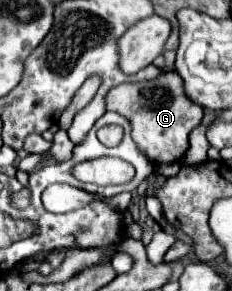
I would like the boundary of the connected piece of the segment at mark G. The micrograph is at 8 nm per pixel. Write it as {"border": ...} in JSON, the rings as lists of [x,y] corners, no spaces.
{"border":[[[161,72],[153,80],[119,84],[107,92],[105,106],[109,112],[117,112],[129,120],[133,142],[153,166],[173,164],[185,158],[189,134],[203,118],[203,108],[185,94],[183,78],[177,72]]]}

